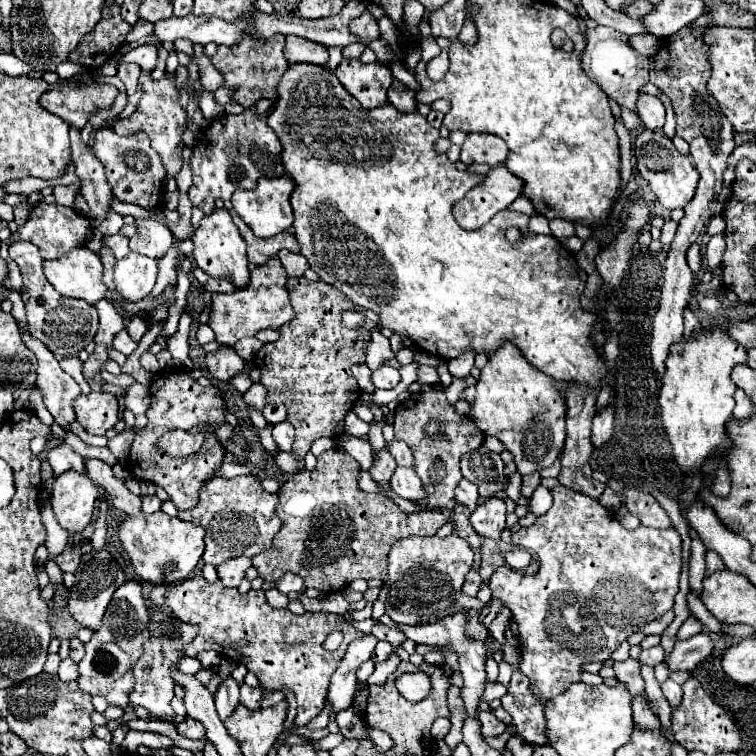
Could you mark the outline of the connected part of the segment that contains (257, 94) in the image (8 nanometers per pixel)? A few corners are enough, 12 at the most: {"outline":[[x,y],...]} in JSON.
{"outline":[[283,36],[219,46],[211,60],[247,108],[277,98]]}

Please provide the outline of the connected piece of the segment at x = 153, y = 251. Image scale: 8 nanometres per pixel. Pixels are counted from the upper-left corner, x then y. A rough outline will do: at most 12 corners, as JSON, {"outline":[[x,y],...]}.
{"outline":[[153,218],[137,220],[129,248],[163,258],[173,244],[171,230]]}

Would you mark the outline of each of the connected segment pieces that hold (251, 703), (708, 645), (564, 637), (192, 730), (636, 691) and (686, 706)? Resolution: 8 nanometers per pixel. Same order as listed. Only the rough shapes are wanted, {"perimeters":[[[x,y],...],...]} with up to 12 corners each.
{"perimeters":[[[241,684],[241,704],[261,708],[261,688]],[[709,634],[677,640],[665,664],[671,672],[693,670],[713,650]],[[561,484],[491,596],[543,702],[679,592],[675,528]],[[187,716],[177,724],[181,736],[191,740],[205,738],[205,728]],[[633,658],[613,662],[615,678],[631,698],[645,692],[641,664]],[[691,678],[673,712],[689,752],[739,752],[741,732]]]}

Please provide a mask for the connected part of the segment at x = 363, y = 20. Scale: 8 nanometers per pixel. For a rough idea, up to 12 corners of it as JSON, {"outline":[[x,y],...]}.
{"outline":[[367,10],[349,28],[363,44],[379,38],[377,20]]}

